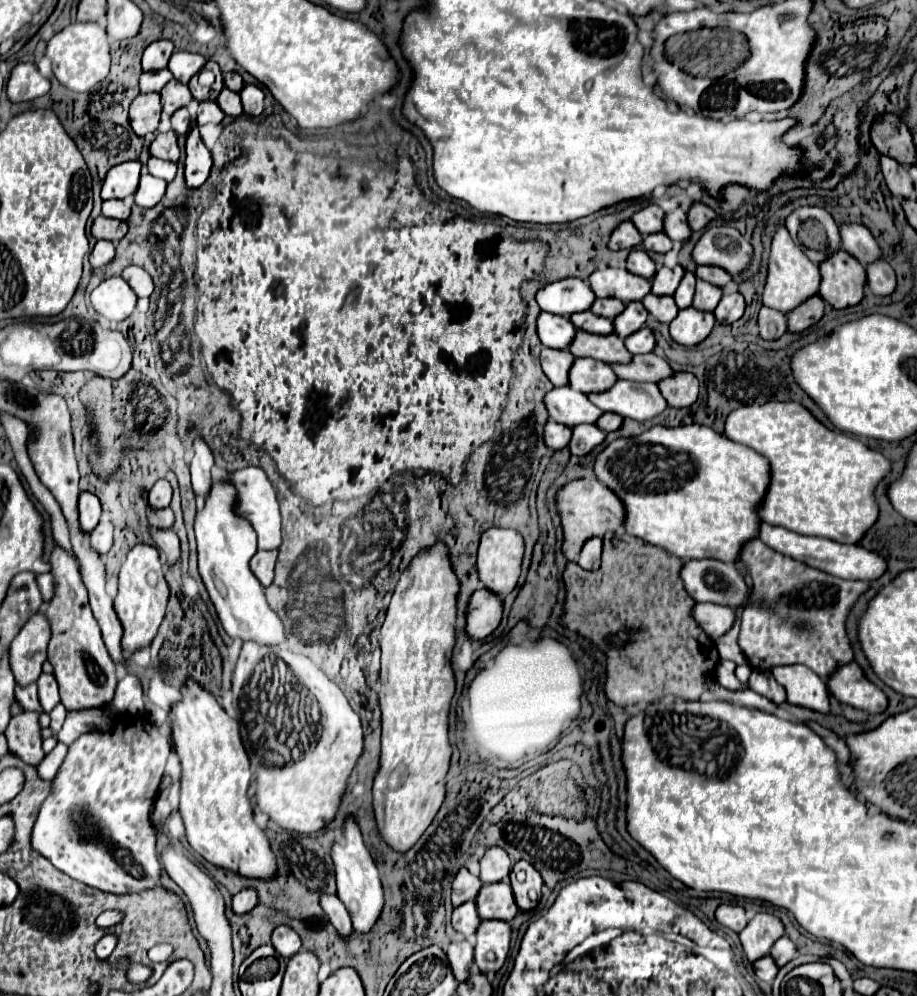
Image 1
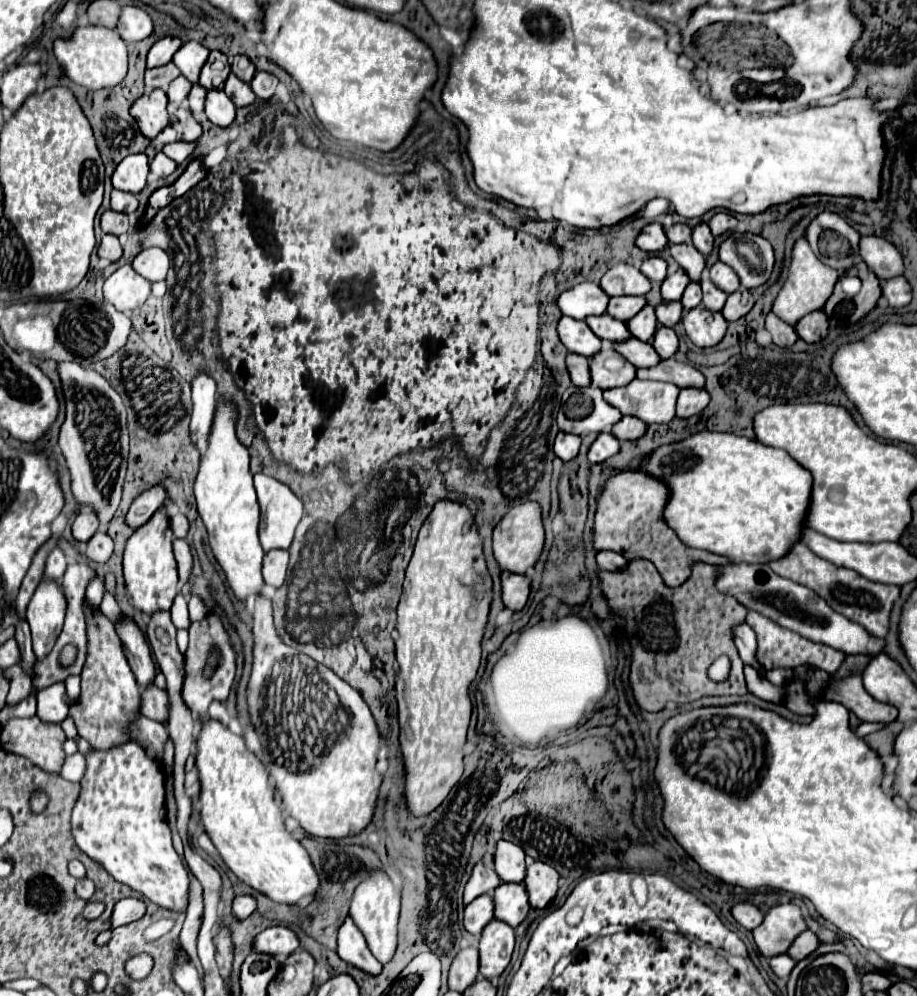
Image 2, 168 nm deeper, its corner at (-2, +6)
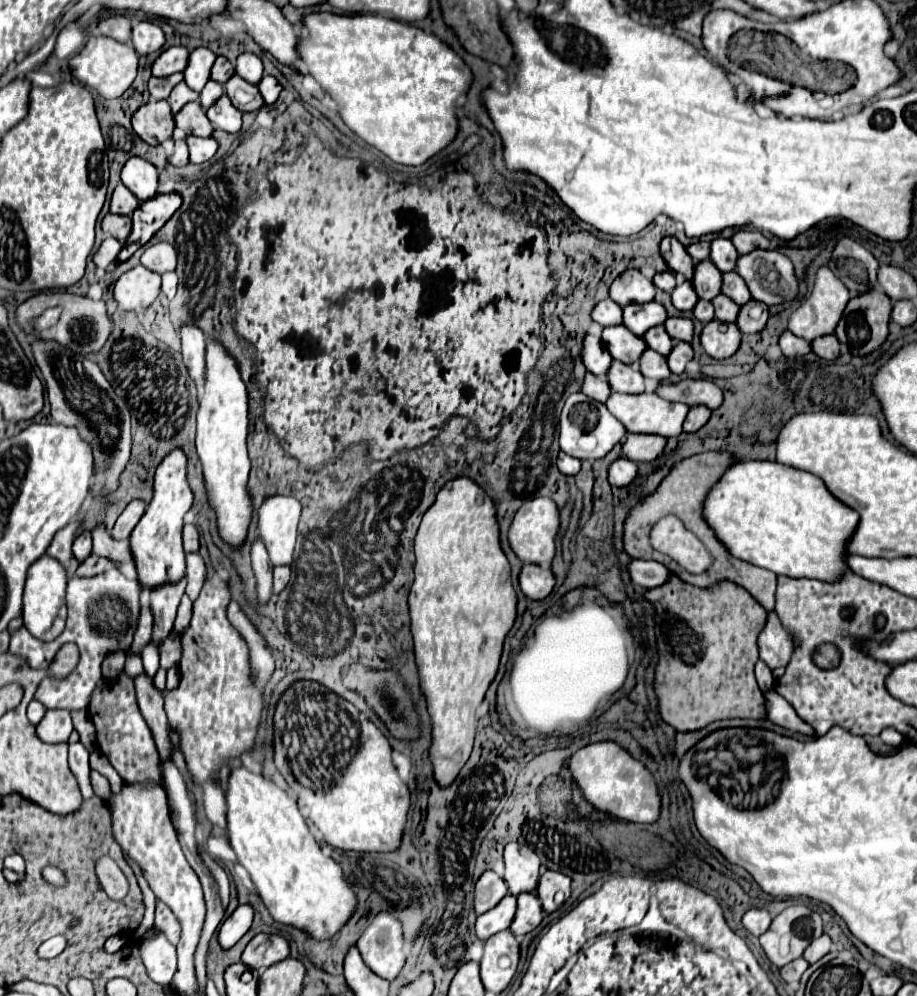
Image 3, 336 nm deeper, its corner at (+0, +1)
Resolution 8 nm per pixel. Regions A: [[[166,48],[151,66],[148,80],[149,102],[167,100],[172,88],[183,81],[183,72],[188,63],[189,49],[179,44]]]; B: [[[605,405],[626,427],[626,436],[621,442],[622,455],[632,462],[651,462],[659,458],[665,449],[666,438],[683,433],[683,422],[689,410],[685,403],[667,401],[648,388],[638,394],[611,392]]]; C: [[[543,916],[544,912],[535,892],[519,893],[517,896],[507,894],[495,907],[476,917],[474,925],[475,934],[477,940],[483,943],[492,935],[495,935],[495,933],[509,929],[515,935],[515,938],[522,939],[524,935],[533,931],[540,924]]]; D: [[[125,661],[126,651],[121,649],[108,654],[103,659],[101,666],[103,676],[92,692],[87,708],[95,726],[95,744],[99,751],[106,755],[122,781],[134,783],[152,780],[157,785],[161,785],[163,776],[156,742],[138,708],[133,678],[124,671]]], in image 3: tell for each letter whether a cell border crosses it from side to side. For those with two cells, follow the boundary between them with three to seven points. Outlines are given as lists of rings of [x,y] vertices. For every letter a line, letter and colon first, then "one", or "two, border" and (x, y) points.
A: two, border (182, 72), (177, 71), (161, 77), (151, 76)
B: two, border (627, 431), (659, 434), (665, 438)
C: two, border (516, 896), (514, 916), (511, 919), (509, 928)
D: two, border (123, 670), (112, 681), (107, 676), (102, 676)

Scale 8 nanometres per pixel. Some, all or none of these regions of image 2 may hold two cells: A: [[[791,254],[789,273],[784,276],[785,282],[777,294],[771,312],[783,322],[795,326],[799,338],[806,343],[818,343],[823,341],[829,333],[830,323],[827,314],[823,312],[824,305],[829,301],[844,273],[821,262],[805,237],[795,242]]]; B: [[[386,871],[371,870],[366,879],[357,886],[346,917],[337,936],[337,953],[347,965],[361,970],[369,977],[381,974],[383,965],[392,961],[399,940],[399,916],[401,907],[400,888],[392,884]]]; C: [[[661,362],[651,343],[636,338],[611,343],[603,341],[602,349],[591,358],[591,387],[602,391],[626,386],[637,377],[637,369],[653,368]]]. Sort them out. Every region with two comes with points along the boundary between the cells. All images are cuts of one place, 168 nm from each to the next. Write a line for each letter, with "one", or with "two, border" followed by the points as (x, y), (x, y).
A: two, border (822, 311), (817, 309), (808, 313), (795, 326)
B: two, border (349, 917), (362, 934), (369, 951), (383, 964)
C: two, border (613, 343), (613, 347), (636, 369)

